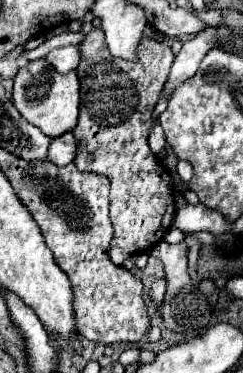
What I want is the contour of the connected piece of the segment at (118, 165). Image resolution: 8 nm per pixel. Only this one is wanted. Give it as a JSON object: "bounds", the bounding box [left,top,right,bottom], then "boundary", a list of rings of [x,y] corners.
{"bounds":[73,27,177,265],"boundary":[[[99,27],[89,31],[79,47],[81,47],[81,65],[77,67],[77,75],[81,81],[81,113],[79,123],[73,129],[73,135],[79,141],[73,163],[81,171],[101,173],[111,181],[109,213],[115,233],[109,247],[109,257],[113,263],[121,265],[127,257],[157,245],[173,225],[177,207],[173,201],[171,177],[163,161],[149,149],[147,139],[149,131],[153,129],[153,109],[161,97],[161,89],[165,85],[165,79],[169,77],[169,69],[173,65],[175,55],[167,43],[143,37],[141,45],[137,45],[137,61],[121,61],[113,57],[109,49],[105,49],[105,33],[101,33]]]}

